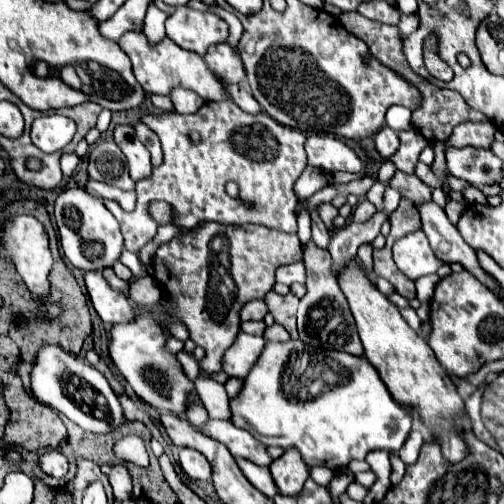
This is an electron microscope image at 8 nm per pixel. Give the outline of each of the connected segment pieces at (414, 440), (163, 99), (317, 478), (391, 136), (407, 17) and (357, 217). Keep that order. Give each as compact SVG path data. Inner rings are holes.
M411 431L407 442L405 442L403 447L399 450L399 458L401 458L406 465L414 464L418 459L423 443L424 440L421 433Z
M153 94L153 96L151 96L151 102L153 102L153 106L159 108L161 112L173 112L173 110L175 110L175 106L173 106L173 102L171 102L169 96L157 96L157 94Z
M313 468L311 470L311 480L317 482L319 486L329 486L329 482L335 478L335 472L329 468Z
M387 124L377 132L375 136L375 146L377 146L377 152L383 156L383 158L389 158L397 146L399 146L399 136L395 130L391 130Z
M413 12L413 14L403 14L403 16L401 16L399 30L401 30L405 36L413 34L417 28L419 28L419 14L417 14L417 12Z
M363 200L361 204L357 204L357 208L353 210L353 222L367 222L371 216L375 214L375 206L369 202L369 200Z

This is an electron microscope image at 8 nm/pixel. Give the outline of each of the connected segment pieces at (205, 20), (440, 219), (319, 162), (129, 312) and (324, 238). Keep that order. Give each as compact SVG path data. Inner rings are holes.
M177 6L177 10L165 22L167 36L185 50L205 54L209 46L227 42L229 26L211 12L191 10L187 6Z
M433 200L419 204L417 210L419 210L421 222L423 222L421 230L429 238L429 244L431 244L433 252L437 254L437 258L441 258L447 264L451 264L451 262L463 264L469 272L473 272L473 276L477 276L487 288L491 288L497 294L497 282L493 280L493 276L489 276L479 266L475 250L465 240L461 240L461 234L449 222L445 210L441 206L437 206Z
M309 134L307 138L307 158L311 166L317 166L325 172L353 172L359 174L363 164L359 156L341 140L329 134Z
M87 272L85 274L85 284L87 284L89 298L93 302L93 308L97 310L99 318L107 326L129 324L129 322L133 322L137 318L135 310L131 308L131 304L123 296L123 292L111 290L107 286L105 278L101 276L101 272Z
M317 208L311 212L311 220L313 220L313 242L319 248L327 248L327 244L329 244L329 230L325 228L323 220L319 218L319 210Z

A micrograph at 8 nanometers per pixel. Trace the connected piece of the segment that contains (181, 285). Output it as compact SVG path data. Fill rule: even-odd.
M199 222L193 228L179 226L181 234L161 244L153 258L155 280L163 288L163 310L189 326L189 338L203 346L207 356L199 362L205 372L221 370L221 356L239 334L239 312L255 298L263 298L273 288L277 266L301 262L301 242L297 234L273 232L269 228L245 224L225 226Z

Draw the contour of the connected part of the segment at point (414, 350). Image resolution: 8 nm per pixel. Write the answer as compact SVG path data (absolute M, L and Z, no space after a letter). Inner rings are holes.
M353 258L345 268L339 270L339 286L349 302L349 308L353 312L353 318L357 322L359 338L365 348L365 358L377 368L381 380L389 388L391 396L403 404L403 406L413 406L419 410L423 424L431 428L435 436L439 436L439 444L443 450L443 456L449 462L457 462L465 458L465 442L455 434L453 418L459 416L465 406L461 396L455 390L455 384L443 370L443 366L437 362L433 356L433 350L425 340L409 328L405 318L401 316L401 308L395 306L367 276L363 264L359 258Z

